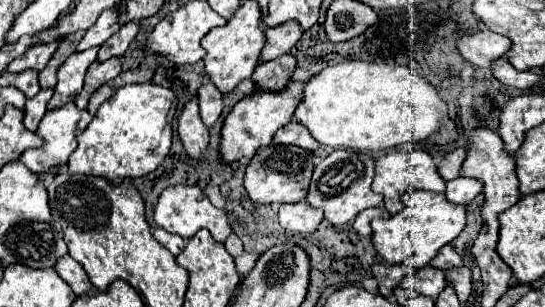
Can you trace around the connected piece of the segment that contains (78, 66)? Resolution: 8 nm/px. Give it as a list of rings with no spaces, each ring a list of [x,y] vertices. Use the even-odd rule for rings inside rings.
[[[95,46],[85,52],[75,52],[63,62],[63,66],[57,70],[57,86],[55,86],[53,98],[47,104],[47,110],[61,108],[63,104],[71,102],[81,92],[85,72],[91,66],[91,62],[95,62],[97,50],[99,48]]]

